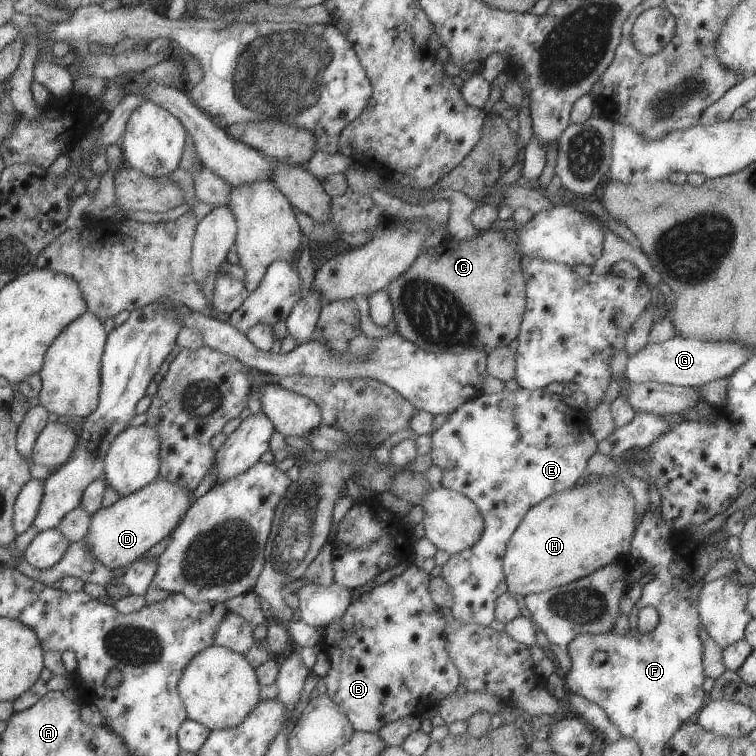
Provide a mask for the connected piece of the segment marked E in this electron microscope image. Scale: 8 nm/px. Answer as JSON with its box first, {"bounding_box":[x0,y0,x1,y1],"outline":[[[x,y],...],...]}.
{"bounding_box":[428,388,597,627],"outline":[[[521,388],[515,392],[503,389],[497,394],[477,394],[449,414],[447,420],[429,436],[432,446],[428,456],[432,465],[441,470],[440,485],[469,498],[483,522],[483,531],[477,542],[462,552],[451,554],[441,566],[439,577],[449,588],[453,618],[489,627],[494,620],[496,599],[506,592],[502,557],[511,534],[526,511],[535,504],[576,486],[575,482],[586,470],[587,461],[597,452],[596,442],[588,430],[586,411],[570,408],[559,400],[558,395],[547,393],[547,390]]]}

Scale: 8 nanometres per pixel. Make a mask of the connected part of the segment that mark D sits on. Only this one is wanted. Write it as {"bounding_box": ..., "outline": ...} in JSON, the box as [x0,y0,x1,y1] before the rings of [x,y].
{"bounding_box":[83,477,192,571],"outline":[[[158,477],[144,488],[121,496],[109,507],[101,507],[90,519],[89,529],[83,538],[91,555],[97,558],[109,571],[125,566],[141,558],[177,527],[177,522],[189,509],[192,491],[176,483]]]}

